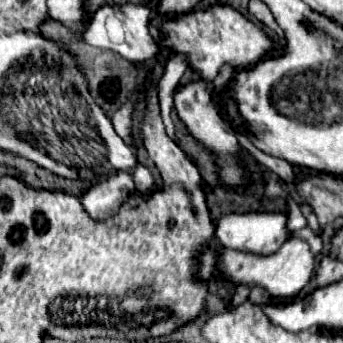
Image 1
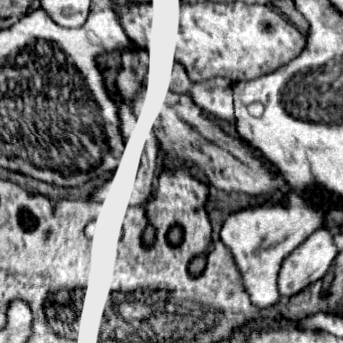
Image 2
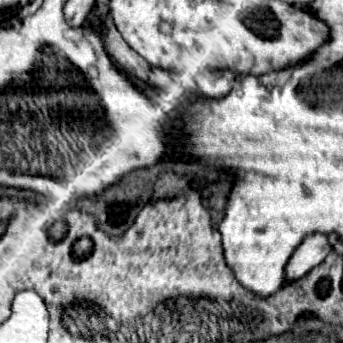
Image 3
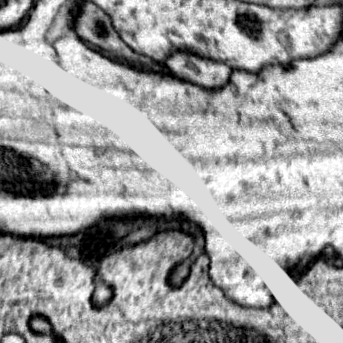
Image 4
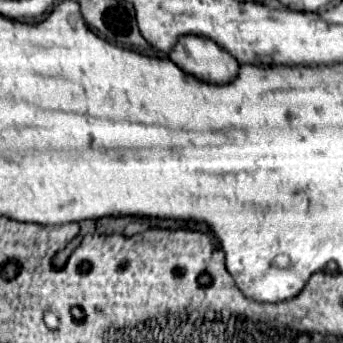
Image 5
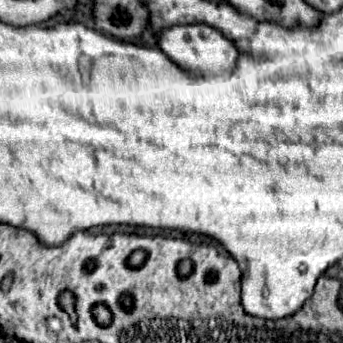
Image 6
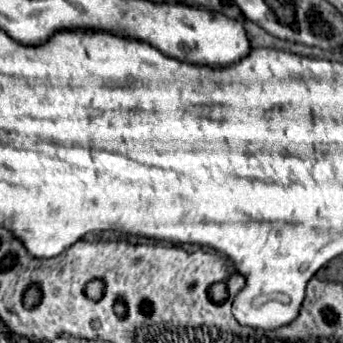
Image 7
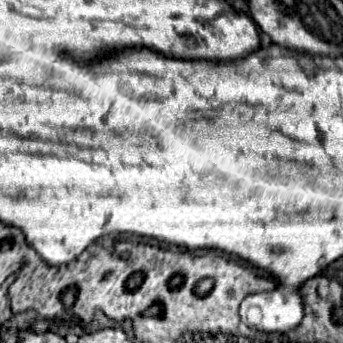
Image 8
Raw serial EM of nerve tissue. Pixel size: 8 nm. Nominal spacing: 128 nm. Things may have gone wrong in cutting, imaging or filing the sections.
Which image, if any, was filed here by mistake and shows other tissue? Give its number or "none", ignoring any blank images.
none

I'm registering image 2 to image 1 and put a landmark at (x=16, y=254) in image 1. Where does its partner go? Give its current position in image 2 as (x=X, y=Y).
(x=7, y=253)

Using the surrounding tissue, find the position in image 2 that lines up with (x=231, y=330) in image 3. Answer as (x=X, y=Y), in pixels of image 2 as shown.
(x=235, y=335)

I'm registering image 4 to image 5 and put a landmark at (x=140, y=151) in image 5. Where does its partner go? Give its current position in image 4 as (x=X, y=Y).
(x=120, y=173)

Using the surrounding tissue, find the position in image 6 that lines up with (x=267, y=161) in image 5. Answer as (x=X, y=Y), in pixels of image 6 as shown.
(x=271, y=160)

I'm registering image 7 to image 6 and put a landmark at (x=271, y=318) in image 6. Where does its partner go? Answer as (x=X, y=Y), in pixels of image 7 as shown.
(x=266, y=321)

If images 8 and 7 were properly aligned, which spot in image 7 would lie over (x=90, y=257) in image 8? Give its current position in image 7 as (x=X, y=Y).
(x=76, y=254)

